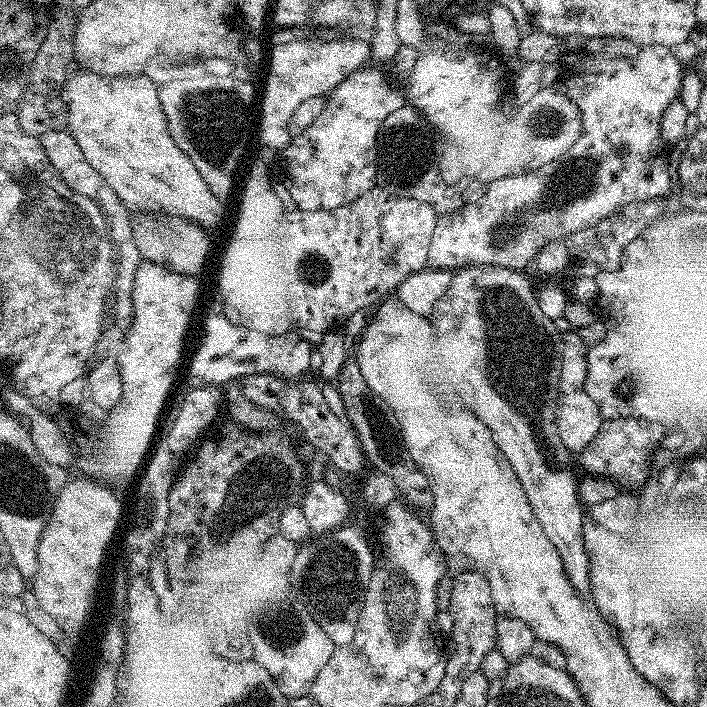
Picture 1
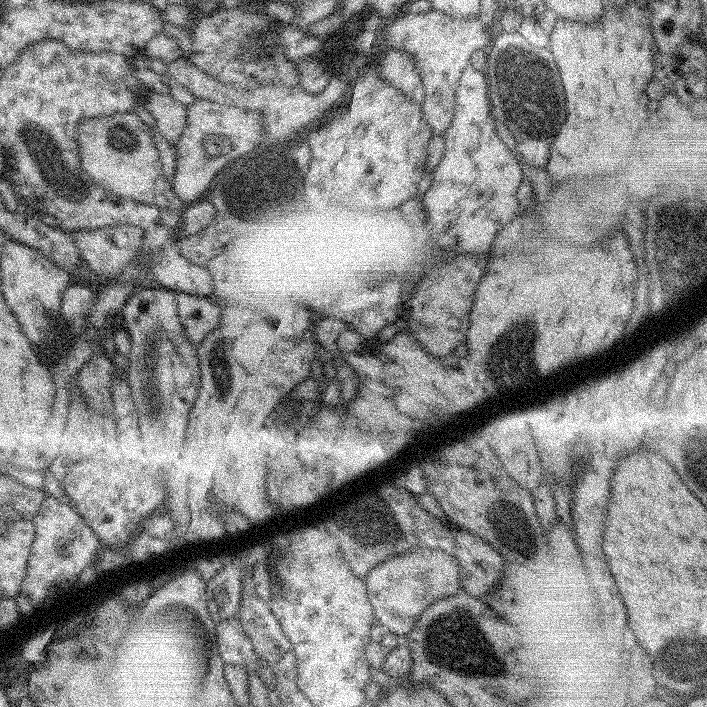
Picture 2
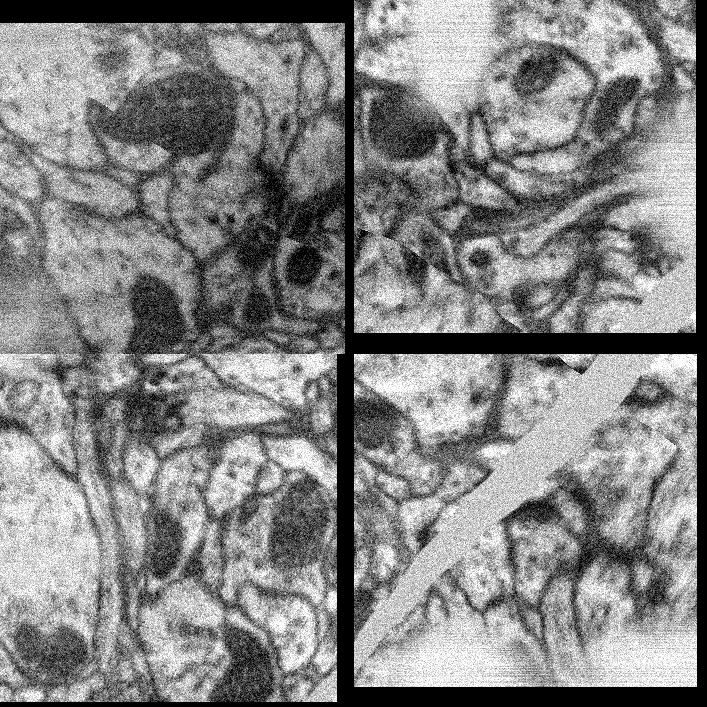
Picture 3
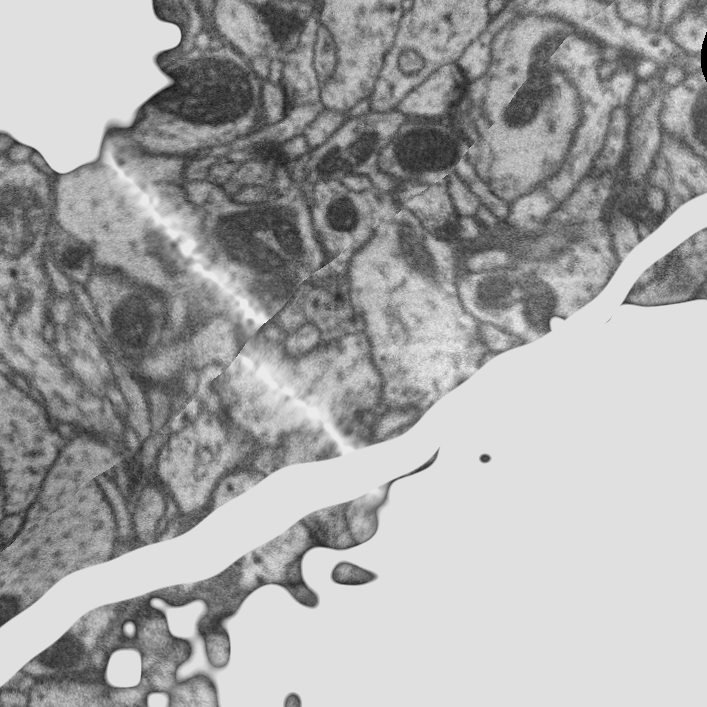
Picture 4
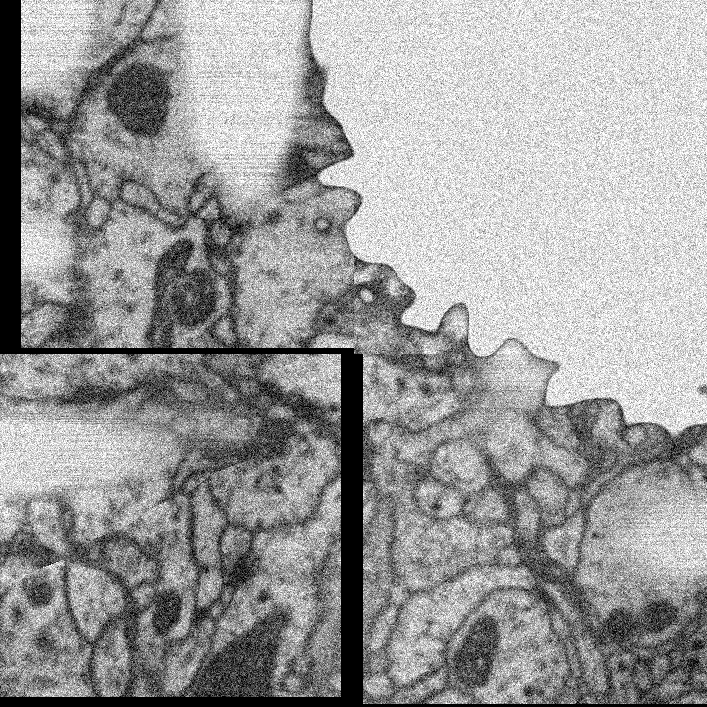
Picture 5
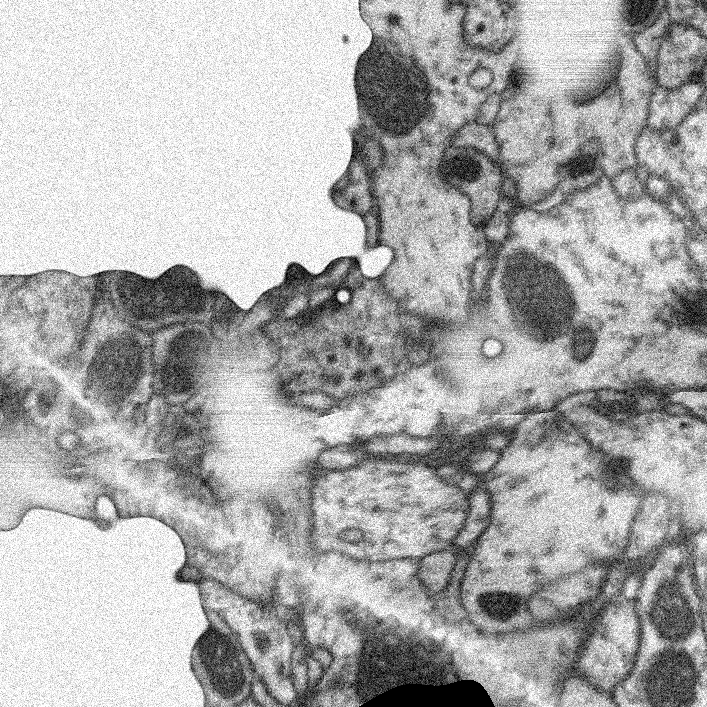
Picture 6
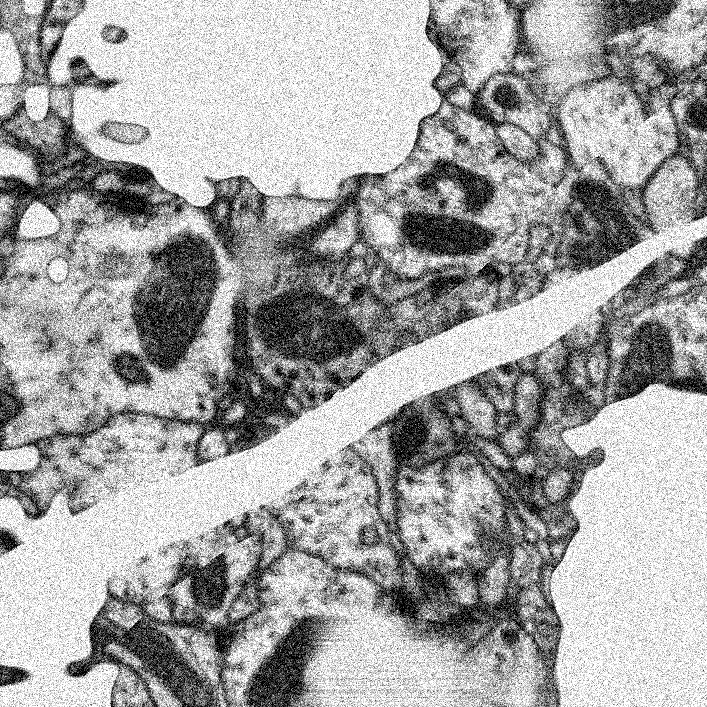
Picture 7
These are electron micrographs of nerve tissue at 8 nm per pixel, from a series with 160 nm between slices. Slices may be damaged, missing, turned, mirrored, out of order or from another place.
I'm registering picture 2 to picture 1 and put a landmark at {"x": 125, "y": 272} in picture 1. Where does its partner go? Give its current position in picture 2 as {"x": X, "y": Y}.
{"x": 639, "y": 278}

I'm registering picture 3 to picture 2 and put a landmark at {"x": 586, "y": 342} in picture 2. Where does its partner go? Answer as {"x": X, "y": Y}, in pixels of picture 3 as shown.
{"x": 94, "y": 307}

